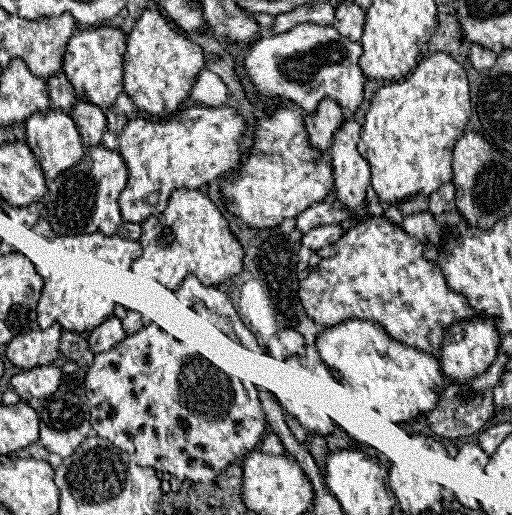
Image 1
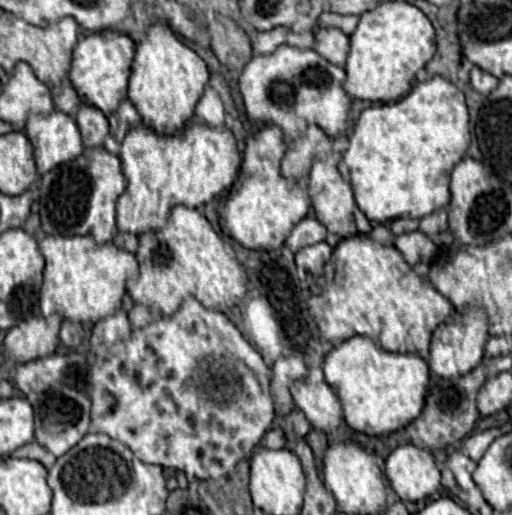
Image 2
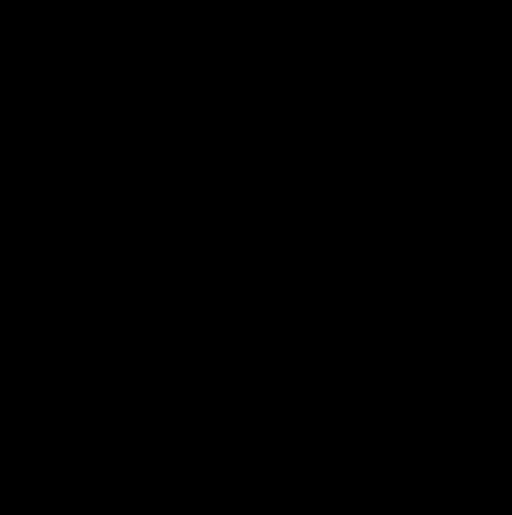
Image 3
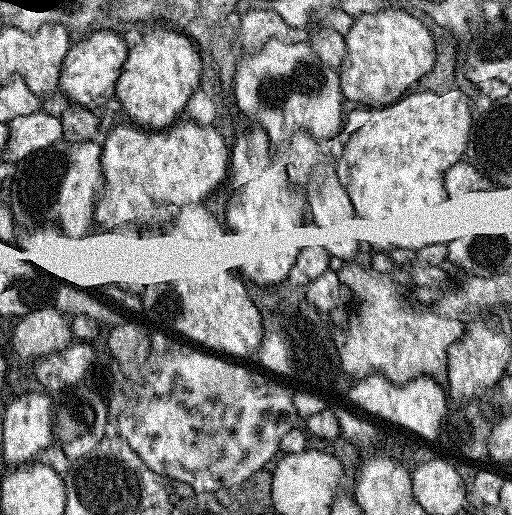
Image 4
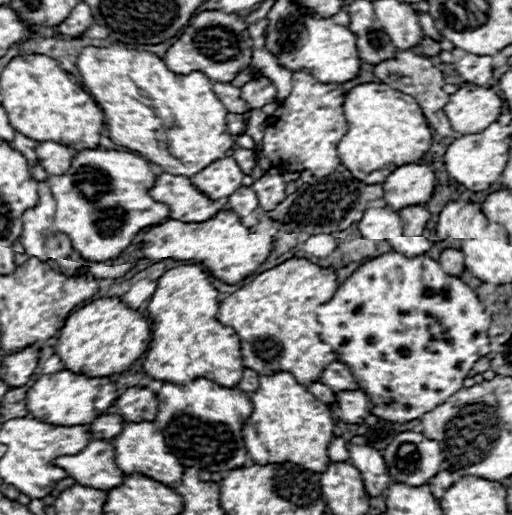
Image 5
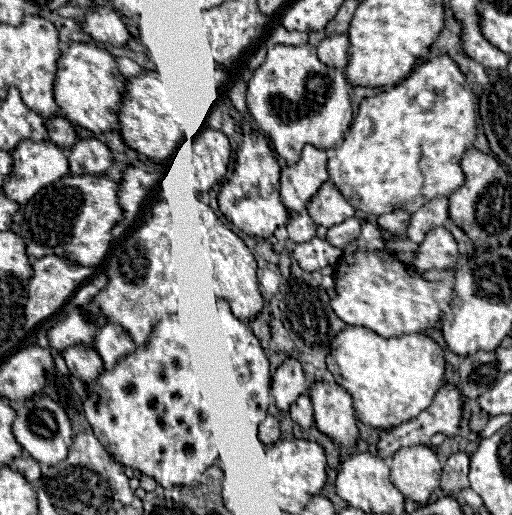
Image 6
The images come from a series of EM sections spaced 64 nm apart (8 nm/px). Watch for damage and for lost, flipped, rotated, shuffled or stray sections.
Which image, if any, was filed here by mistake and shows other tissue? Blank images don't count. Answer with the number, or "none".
none

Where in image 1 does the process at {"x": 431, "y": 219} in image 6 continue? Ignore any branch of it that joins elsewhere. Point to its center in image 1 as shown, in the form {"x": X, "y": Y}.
{"x": 445, "y": 200}

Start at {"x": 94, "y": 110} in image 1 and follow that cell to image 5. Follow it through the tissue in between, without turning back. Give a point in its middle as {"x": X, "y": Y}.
{"x": 137, "y": 404}

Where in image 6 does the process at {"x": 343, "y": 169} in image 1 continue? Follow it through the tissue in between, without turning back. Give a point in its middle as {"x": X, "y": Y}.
{"x": 328, "y": 210}

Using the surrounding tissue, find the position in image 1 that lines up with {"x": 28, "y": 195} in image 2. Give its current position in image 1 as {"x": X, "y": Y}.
{"x": 36, "y": 205}

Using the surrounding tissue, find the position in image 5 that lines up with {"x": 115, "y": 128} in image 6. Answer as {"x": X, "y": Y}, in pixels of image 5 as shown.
{"x": 112, "y": 379}

